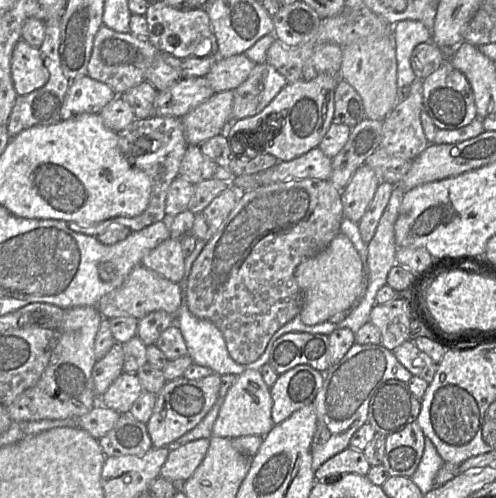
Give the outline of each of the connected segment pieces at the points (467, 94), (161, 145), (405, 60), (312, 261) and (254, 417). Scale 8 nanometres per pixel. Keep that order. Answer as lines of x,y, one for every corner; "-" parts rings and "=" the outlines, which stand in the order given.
449,59
426,78
422,79
423,109
440,130
455,130
478,118
474,95
466,76
454,68
=
152,116
146,119
135,118
118,134
119,149
127,161
134,167
144,171
151,182
151,195
147,208
135,217
115,217
101,222
69,222
71,230
85,235
97,236
113,224
128,227
132,232
139,231
155,222
163,220
167,192
172,181
179,176
182,158
188,147
184,138
181,117
=
403,20
393,25
392,35
397,60
397,86
409,86
416,75
411,66
411,55
420,43
431,41
431,33
417,20
=
339,233
317,255
301,263
296,268
294,276
304,295
304,304
299,317
306,325
328,321
334,314
349,308
362,293
362,261
352,242
342,233
=
247,370
238,375
235,383
228,389
214,422
212,436
229,439
242,436
265,437
275,425
271,410
270,388
265,384
260,371

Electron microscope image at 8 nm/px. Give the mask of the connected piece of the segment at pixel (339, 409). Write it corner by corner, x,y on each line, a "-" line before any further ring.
354,343
337,363
323,372
323,383
313,404
316,410
316,431
311,443
312,470
350,447
352,435
368,420
370,401
377,389
395,379
408,383
413,377
383,345

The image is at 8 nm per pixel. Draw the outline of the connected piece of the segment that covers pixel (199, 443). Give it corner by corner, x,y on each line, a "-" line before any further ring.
201,438
171,447
160,476
171,482
186,481
201,464
209,443
209,439

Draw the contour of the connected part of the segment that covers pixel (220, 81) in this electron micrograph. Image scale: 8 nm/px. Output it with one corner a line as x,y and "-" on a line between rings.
244,53
218,57
206,78
215,93
233,90
247,79
254,66

